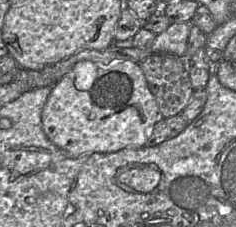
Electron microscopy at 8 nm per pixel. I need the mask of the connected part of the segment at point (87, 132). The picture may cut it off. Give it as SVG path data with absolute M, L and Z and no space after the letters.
M124 60L109 64L79 61L53 86L43 107L41 120L48 140L71 158L89 154L113 154L143 148L157 121L163 119L154 95L138 63Z

